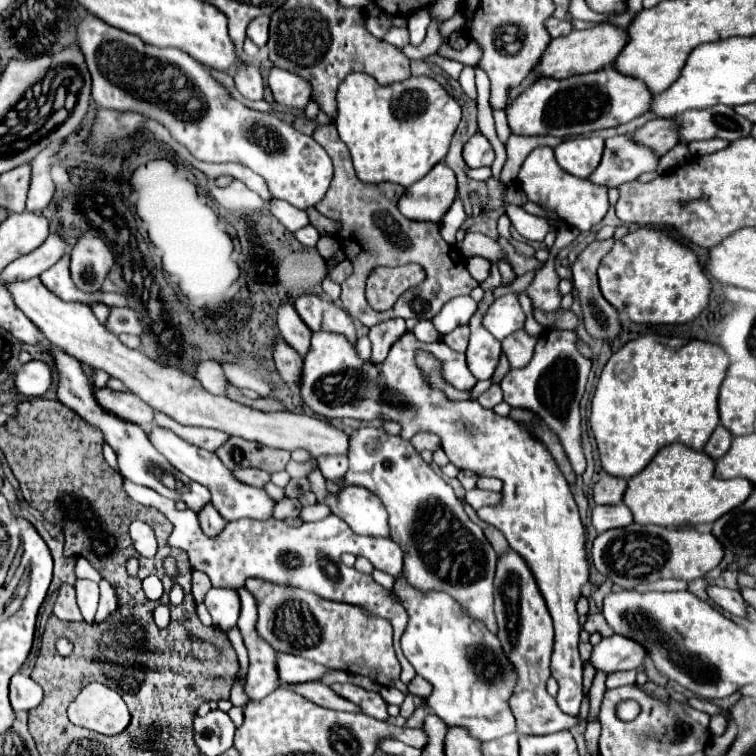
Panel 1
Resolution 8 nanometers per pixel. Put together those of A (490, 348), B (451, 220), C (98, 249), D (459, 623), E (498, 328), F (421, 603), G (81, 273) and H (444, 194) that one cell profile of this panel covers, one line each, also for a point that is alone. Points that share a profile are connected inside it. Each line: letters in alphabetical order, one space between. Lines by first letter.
A
B
C G
D F
E
H

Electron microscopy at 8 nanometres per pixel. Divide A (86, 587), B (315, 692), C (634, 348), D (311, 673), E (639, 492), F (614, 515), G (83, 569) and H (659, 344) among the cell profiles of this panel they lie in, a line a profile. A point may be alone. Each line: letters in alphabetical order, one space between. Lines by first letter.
A
B
C H
D
E
F
G

